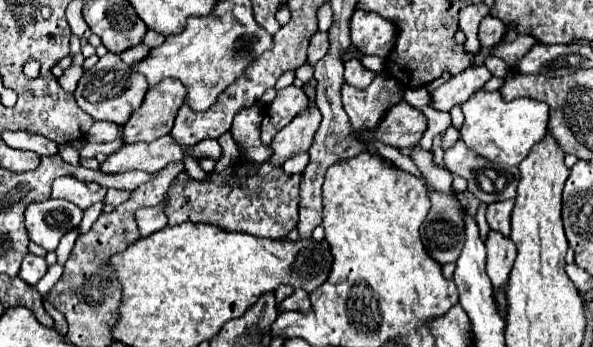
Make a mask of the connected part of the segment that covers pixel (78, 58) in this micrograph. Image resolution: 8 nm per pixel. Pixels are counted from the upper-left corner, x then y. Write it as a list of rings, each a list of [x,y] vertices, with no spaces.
[[[72,55],[72,59],[74,59],[74,65],[70,67],[70,69],[66,69],[64,71],[64,75],[58,79],[60,81],[60,86],[68,93],[73,93],[76,89],[76,83],[78,83],[78,79],[82,77],[82,61],[84,61],[84,57],[82,55]]]

